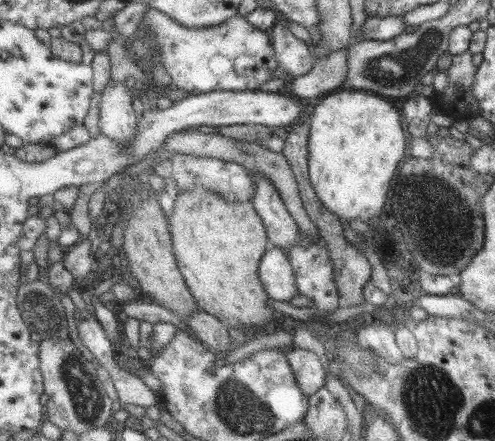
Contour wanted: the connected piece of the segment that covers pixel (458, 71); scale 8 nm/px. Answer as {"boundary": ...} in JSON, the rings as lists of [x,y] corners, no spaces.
{"boundary":[[[468,50],[452,55],[451,64],[446,68],[449,78],[447,87],[433,97],[433,106],[441,107],[454,121],[476,115],[478,103],[471,93],[476,67],[471,63],[471,55]]]}

